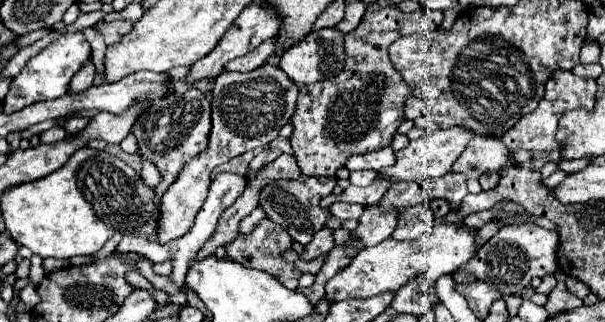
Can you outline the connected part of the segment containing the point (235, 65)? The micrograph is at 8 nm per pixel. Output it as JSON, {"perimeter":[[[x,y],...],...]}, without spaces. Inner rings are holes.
{"perimeter":[[[278,37],[268,39],[264,45],[256,47],[252,53],[242,55],[240,59],[230,61],[224,69],[226,69],[226,71],[252,71],[252,69],[260,67],[264,61],[268,61],[268,59],[276,53],[276,47],[278,47]]]}

